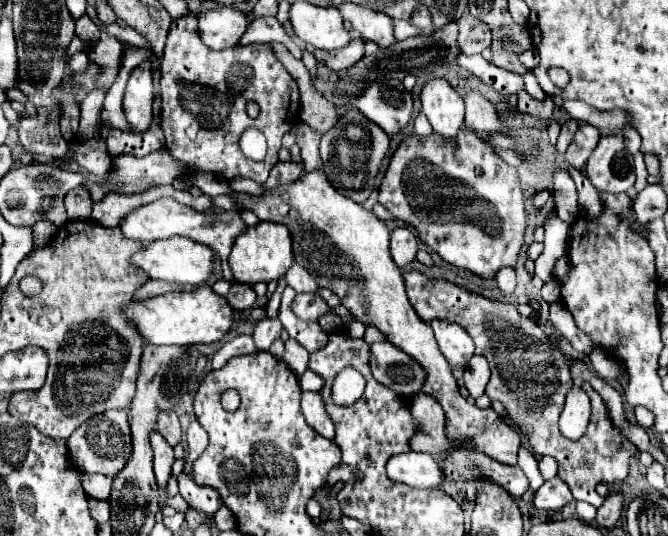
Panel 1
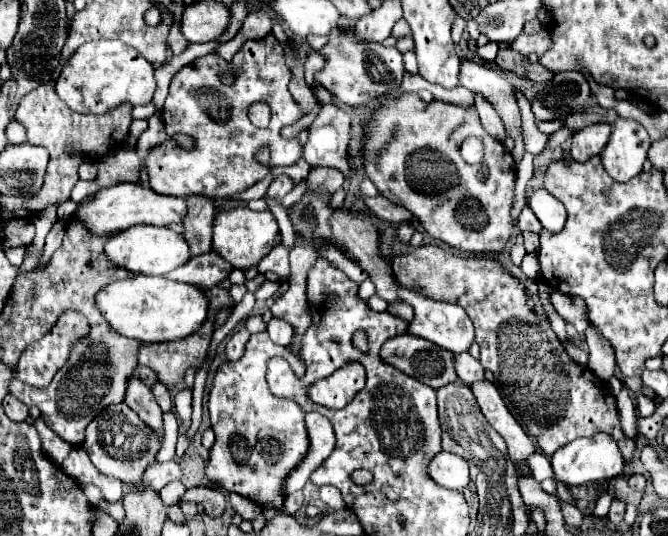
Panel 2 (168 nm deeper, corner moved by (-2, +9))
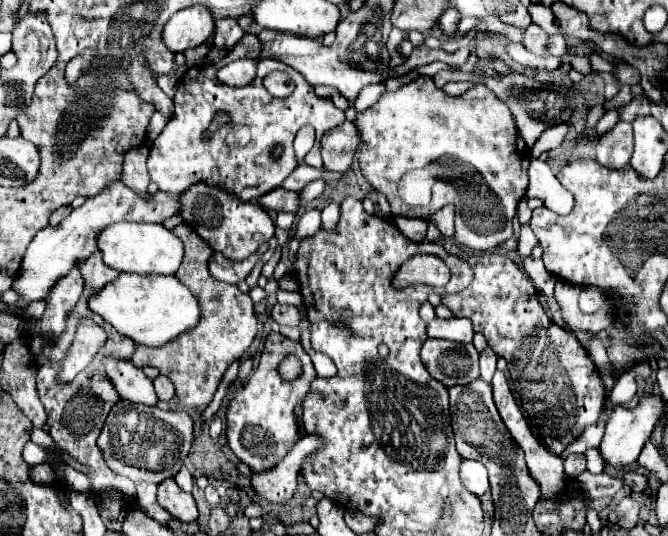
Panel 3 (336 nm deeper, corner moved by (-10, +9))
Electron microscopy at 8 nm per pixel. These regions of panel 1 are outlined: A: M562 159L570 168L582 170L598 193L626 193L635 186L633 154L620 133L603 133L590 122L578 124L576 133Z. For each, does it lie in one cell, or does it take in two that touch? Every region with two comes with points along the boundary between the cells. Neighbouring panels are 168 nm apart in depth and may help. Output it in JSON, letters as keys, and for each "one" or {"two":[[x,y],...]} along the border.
{"A":{"two":[[603,133],[590,153],[583,170]]}}

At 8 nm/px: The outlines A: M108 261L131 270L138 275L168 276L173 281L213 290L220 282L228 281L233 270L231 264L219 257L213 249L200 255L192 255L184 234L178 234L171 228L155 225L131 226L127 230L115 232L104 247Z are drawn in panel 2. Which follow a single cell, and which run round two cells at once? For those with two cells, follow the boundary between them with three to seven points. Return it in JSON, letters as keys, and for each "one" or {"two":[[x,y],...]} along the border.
{"A":{"two":[[192,255],[182,265],[171,270],[166,275]]}}

